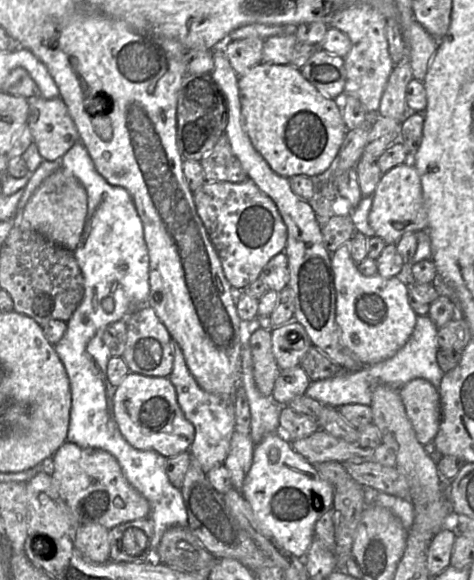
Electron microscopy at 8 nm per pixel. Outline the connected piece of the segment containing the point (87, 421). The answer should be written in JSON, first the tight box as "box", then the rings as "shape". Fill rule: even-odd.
{"box":[54,142,188,563],"shape":[[[76,142],[60,159],[60,168],[76,178],[87,193],[87,215],[74,258],[81,270],[84,282],[83,298],[68,320],[66,332],[54,345],[54,349],[67,372],[71,389],[71,411],[67,441],[83,448],[97,448],[112,454],[118,461],[127,481],[149,502],[149,519],[154,524],[152,551],[147,562],[160,563],[157,548],[163,534],[173,526],[188,526],[187,510],[181,490],[174,487],[166,474],[167,458],[155,451],[143,451],[131,446],[121,434],[114,416],[113,398],[116,387],[107,377],[110,350],[103,342],[102,334],[110,323],[126,319],[141,307],[148,305],[149,298],[149,254],[144,240],[142,221],[126,189],[110,185],[96,170],[95,165],[81,142]]]}

